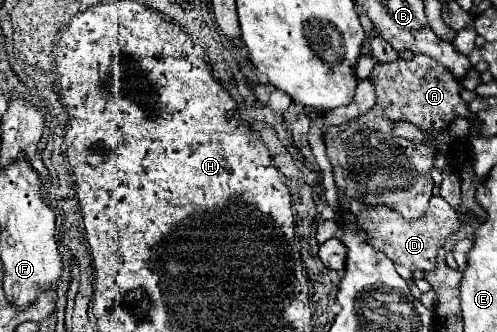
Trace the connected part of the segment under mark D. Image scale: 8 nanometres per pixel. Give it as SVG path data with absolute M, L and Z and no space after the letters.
M432 196L430 206L424 212L424 216L418 220L412 220L412 222L404 220L402 214L398 214L396 210L392 210L384 204L364 204L360 200L350 200L348 210L352 214L356 214L358 222L364 226L364 230L368 230L368 240L372 242L372 246L382 250L396 264L406 266L410 272L414 272L414 270L428 272L430 268L434 268L438 248L444 244L448 234L452 234L460 228L456 210L442 196Z

